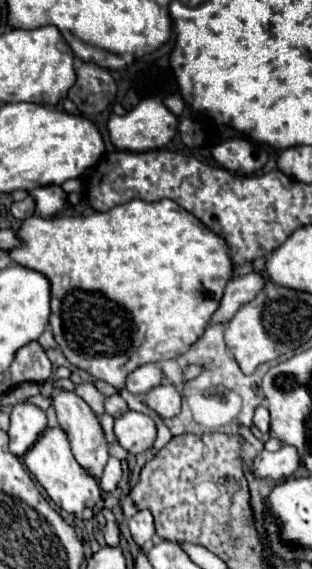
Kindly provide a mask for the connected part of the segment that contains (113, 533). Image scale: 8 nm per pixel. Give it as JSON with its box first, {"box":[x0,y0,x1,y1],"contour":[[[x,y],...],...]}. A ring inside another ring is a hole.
{"box":[101,508,120,546],"contour":[[[103,508],[101,511],[106,519],[104,528],[104,539],[107,545],[119,546],[120,530],[116,524],[116,518],[114,514],[107,508]]]}

